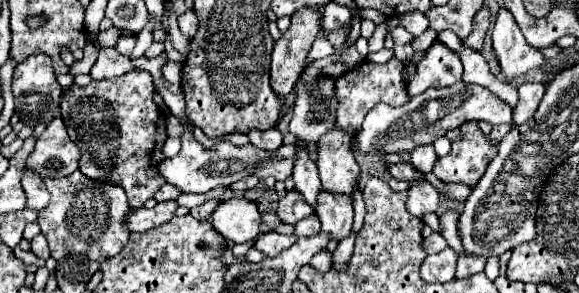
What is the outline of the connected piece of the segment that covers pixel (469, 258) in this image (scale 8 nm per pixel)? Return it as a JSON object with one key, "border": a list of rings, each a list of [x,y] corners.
{"border":[[[461,255],[457,259],[457,275],[455,277],[469,277],[473,273],[479,273],[485,269],[485,259],[483,257],[473,257],[473,255]]]}

